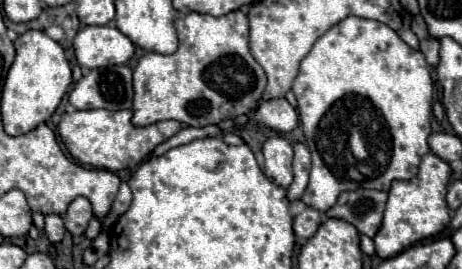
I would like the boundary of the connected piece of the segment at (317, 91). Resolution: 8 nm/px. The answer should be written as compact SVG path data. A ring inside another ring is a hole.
M347 17L341 23L333 25L309 51L309 55L301 61L299 73L293 81L293 93L297 97L297 105L299 105L299 119L303 125L303 135L305 135L305 145L311 151L311 171L309 171L309 185L305 189L303 195L303 203L309 207L317 207L317 211L325 213L329 207L333 207L333 203L337 201L337 195L341 191L355 191L357 187L365 187L365 189L379 189L379 191L389 191L391 183L395 179L407 181L413 179L417 175L417 167L421 161L421 155L425 155L429 151L427 145L427 137L431 133L431 101L433 101L433 79L431 79L431 71L429 65L423 57L421 51L411 49L407 43L403 43L399 39L399 35L389 29L383 23L377 21L369 21L369 19L359 19L359 17Z

